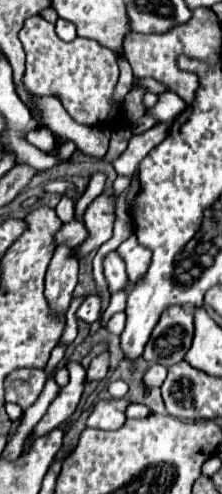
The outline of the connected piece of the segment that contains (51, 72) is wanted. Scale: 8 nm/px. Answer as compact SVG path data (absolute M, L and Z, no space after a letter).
M31 16L25 20L19 40L23 42L23 50L27 54L23 86L33 98L57 96L69 116L79 124L99 126L109 122L113 92L119 80L119 66L113 52L107 52L107 48L103 48L97 40L79 36L71 42L63 42L55 34L55 24L47 22L43 16Z

